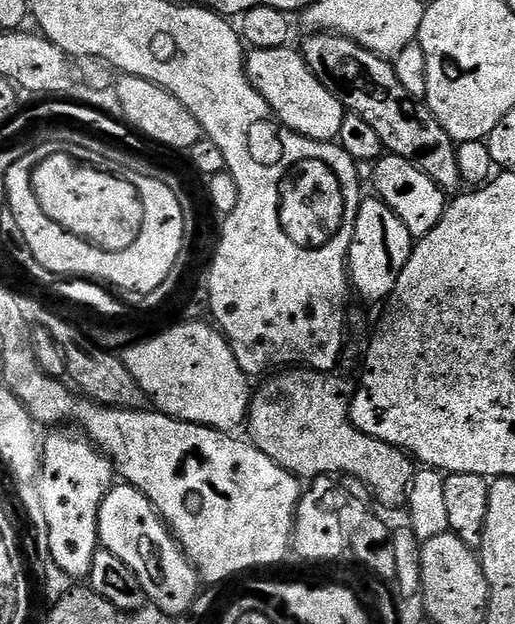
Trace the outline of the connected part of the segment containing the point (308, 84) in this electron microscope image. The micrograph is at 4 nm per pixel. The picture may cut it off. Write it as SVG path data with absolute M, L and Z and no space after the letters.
M288 45L277 49L252 50L246 56L249 81L253 89L257 89L261 97L265 97L275 118L290 131L296 131L297 134L314 139L317 143L338 140L345 114L343 102L333 93L329 93L325 85L321 85L321 81L309 69L302 54L293 48L294 46Z

